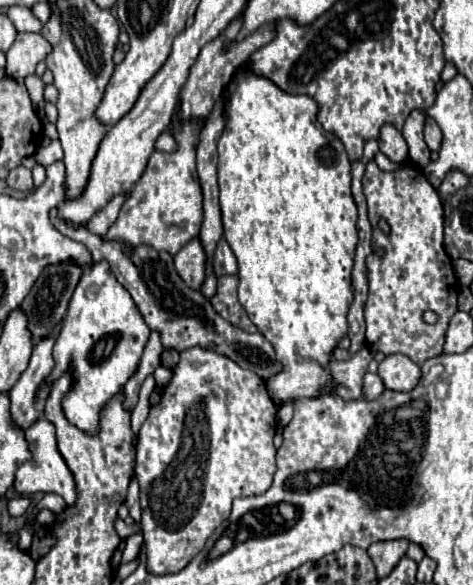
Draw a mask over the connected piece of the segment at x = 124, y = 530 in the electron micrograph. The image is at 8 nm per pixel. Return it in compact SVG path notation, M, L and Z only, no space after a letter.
M120 518L116 519L115 528L121 539L126 539L130 535L134 533L140 533L142 531L142 527L140 523L134 523L132 525L127 525Z

